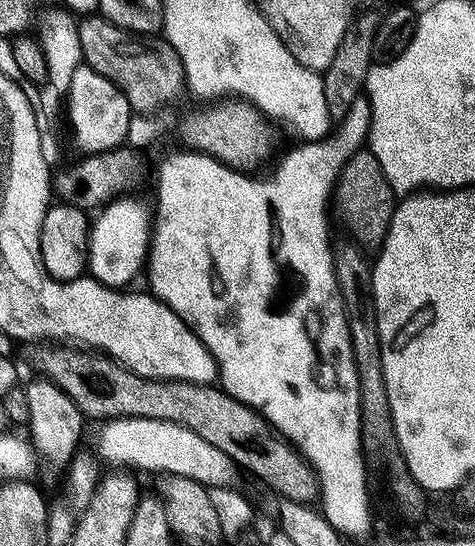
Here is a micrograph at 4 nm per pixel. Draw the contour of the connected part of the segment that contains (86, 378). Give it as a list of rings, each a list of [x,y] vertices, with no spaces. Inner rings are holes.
[[[45,342],[39,345],[36,345],[31,352],[31,362],[34,368],[39,371],[39,373],[44,379],[52,381],[55,383],[61,390],[65,390],[65,394],[69,394],[69,398],[77,406],[77,410],[81,410],[81,414],[88,421],[99,420],[98,422],[106,422],[108,420],[117,420],[121,416],[132,416],[133,418],[153,418],[154,420],[164,420],[165,422],[177,422],[181,426],[185,426],[189,430],[193,430],[195,434],[201,434],[201,438],[205,438],[205,442],[209,442],[213,446],[217,446],[217,450],[224,452],[227,457],[240,469],[243,468],[247,472],[252,472],[257,479],[260,480],[263,484],[268,484],[273,491],[276,492],[276,497],[291,500],[294,504],[305,504],[310,505],[312,503],[311,499],[314,501],[319,494],[319,480],[315,477],[315,470],[312,468],[311,463],[289,443],[279,431],[274,428],[271,423],[269,423],[259,412],[254,412],[249,406],[245,406],[237,398],[233,398],[227,392],[223,391],[222,387],[219,386],[210,386],[207,384],[190,384],[184,380],[150,380],[145,378],[141,374],[136,372],[129,371],[126,366],[123,364],[117,363],[116,360],[111,356],[104,356],[102,352],[98,350],[88,350],[82,346],[68,346],[63,342]]]

